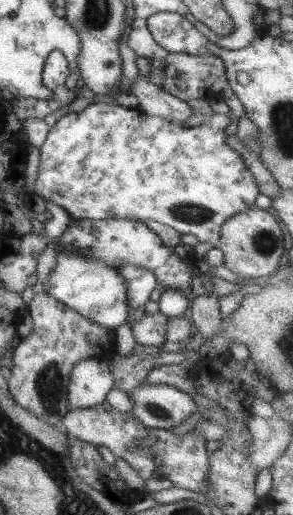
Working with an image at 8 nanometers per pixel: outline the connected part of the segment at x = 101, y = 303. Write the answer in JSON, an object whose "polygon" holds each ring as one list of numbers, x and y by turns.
{"polygon":[[56,250,55,262,48,275,48,281,43,282,44,293,65,304,66,307,79,314,82,318,97,324,100,328,113,330,124,321,131,320,132,310,129,310,129,306,127,306,125,286,121,276,116,272,116,268,110,268,99,260,95,260,95,258,83,258,83,256,80,256,77,252,71,252,71,250,69,252]]}

